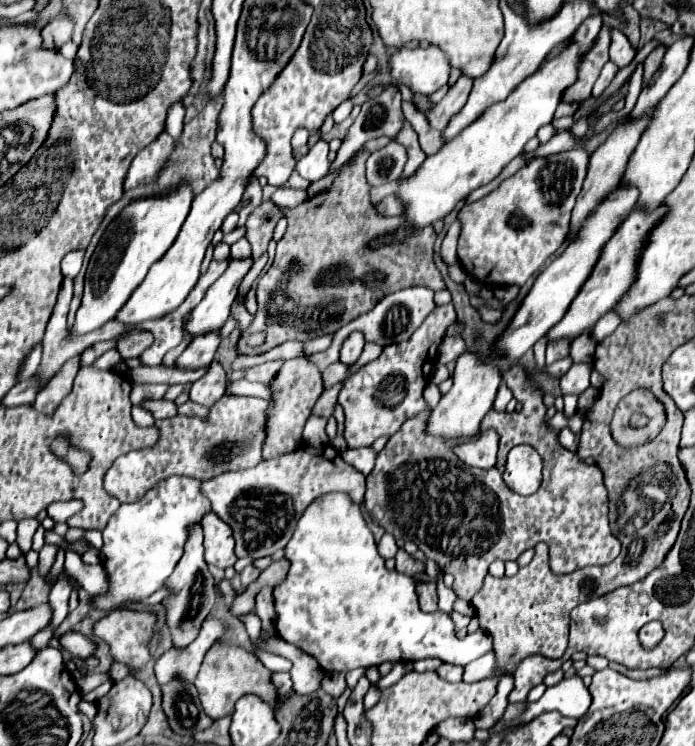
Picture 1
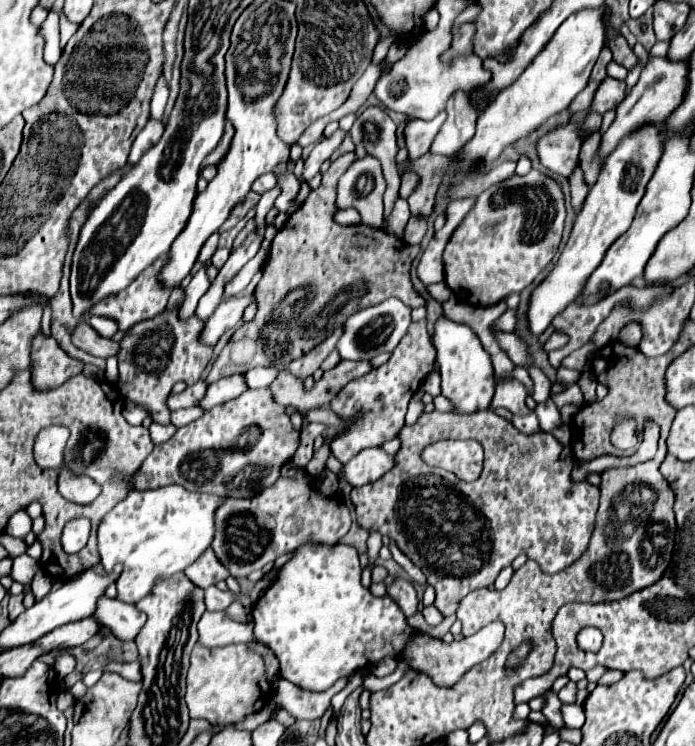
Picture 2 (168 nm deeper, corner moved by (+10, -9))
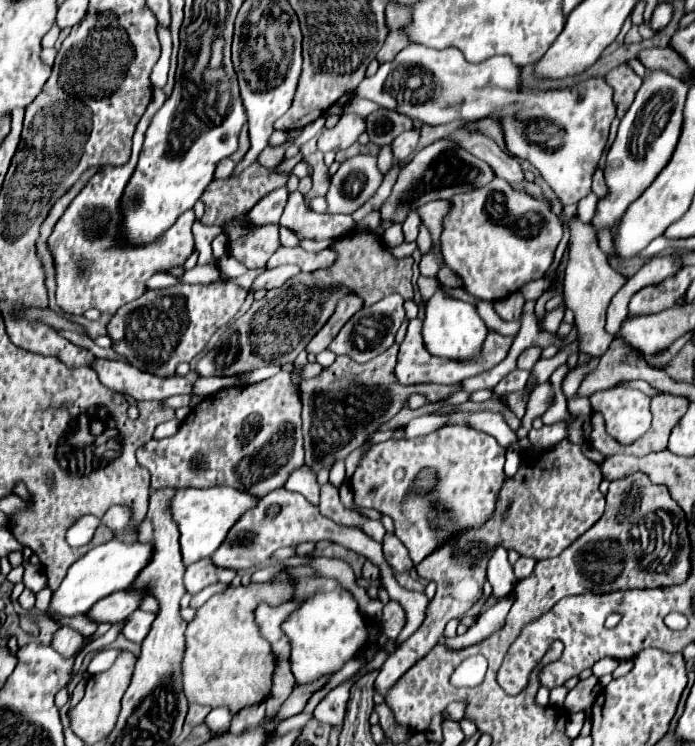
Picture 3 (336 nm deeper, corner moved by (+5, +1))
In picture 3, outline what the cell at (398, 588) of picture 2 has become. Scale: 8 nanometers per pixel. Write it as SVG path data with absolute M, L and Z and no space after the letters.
M385 533L383 537L383 555L385 555L385 561L399 573L405 573L405 571L411 571L413 567L413 561L409 559L409 553L407 549L399 543L399 539L393 535L393 533Z

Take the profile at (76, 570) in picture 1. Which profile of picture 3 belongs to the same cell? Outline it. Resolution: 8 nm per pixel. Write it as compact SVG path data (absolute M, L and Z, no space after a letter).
M137 609L137 611L131 615L131 619L127 619L127 625L125 625L125 629L123 629L123 635L125 635L129 641L133 641L133 643L141 643L141 641L147 637L153 619L155 619L153 613L145 613L145 611Z

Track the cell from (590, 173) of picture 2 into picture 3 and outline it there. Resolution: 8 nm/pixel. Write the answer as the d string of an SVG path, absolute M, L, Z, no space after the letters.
M597 169L595 177L593 177L593 193L595 193L599 199L603 199L603 197L607 195L607 185L605 185L603 171L601 171L601 169Z

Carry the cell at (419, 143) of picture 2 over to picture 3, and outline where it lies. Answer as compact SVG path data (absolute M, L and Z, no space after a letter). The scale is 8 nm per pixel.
M405 131L399 137L395 137L395 141L391 143L391 151L393 151L393 159L395 161L405 161L409 155L413 155L415 147L419 141L419 131Z

